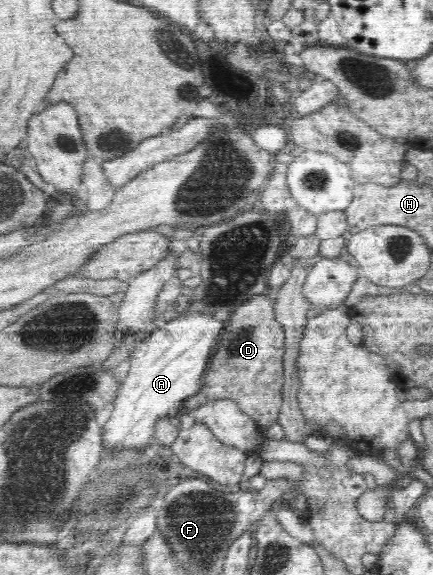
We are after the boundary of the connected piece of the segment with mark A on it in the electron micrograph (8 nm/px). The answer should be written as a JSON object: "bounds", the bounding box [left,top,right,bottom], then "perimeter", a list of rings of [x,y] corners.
{"bounds":[101,313,226,455],"perimeter":[[[183,313],[181,317],[157,327],[145,336],[145,341],[136,344],[130,353],[127,377],[113,400],[115,407],[101,429],[105,447],[103,455],[114,450],[147,447],[153,433],[145,431],[155,429],[157,421],[169,417],[173,411],[180,413],[183,410],[183,401],[201,390],[208,360],[226,325],[226,322],[205,313]]]}

